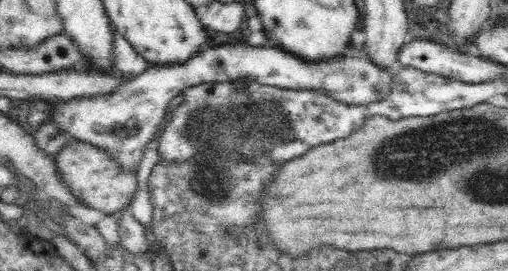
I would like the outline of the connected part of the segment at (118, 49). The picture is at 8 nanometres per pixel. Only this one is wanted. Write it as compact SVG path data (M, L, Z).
M110 23L109 28L111 29L111 66L115 66L125 77L132 79L139 72L143 72L149 63L139 55L123 34L118 32L115 25Z

